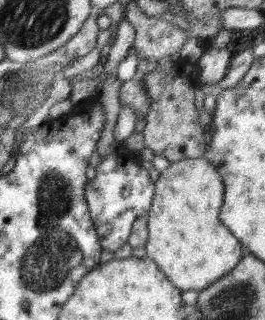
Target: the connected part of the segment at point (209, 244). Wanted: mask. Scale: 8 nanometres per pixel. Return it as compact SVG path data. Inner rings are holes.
M204 156L171 162L155 182L153 201L146 216L148 219L146 257L151 258L167 279L181 291L204 290L221 276L228 274L243 257L240 242L220 223L219 212L224 190L222 173Z

